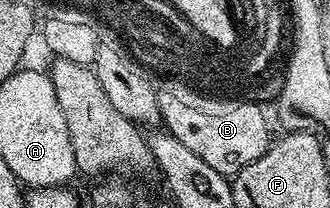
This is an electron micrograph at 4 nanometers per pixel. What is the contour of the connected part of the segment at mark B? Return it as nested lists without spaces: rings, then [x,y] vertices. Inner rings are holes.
[[[176,81],[156,85],[160,120],[163,128],[172,133],[178,143],[190,147],[190,151],[194,151],[202,163],[214,167],[214,171],[219,173],[234,175],[268,150],[268,121],[259,104],[250,101],[219,104],[201,100],[196,96],[195,89],[184,85]]]

